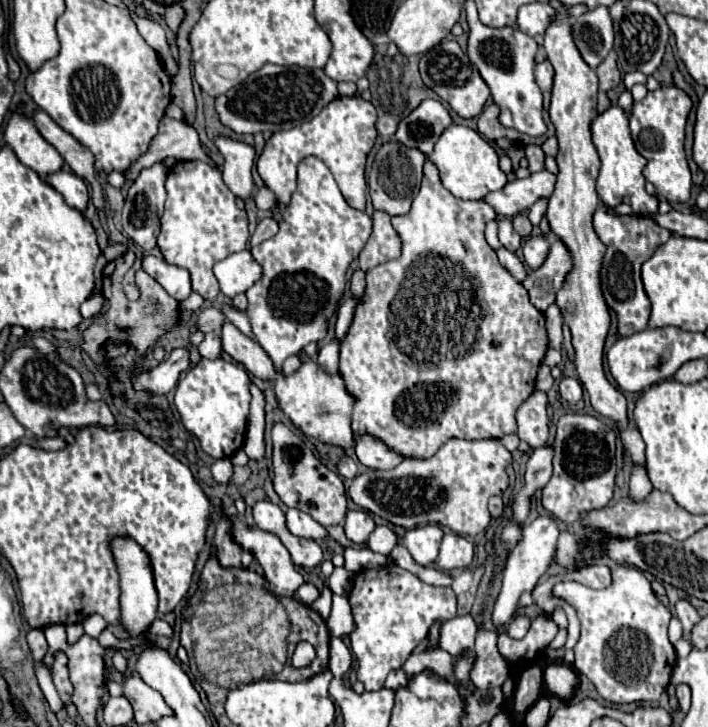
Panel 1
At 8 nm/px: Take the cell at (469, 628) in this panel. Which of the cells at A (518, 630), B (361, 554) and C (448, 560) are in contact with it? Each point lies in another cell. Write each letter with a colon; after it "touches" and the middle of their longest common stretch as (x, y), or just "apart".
A: apart
B: apart
C: apart

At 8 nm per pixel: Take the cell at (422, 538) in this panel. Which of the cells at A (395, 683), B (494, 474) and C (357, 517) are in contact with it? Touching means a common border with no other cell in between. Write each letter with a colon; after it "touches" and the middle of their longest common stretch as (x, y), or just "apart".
A: apart
B: touches (422, 525)
C: apart

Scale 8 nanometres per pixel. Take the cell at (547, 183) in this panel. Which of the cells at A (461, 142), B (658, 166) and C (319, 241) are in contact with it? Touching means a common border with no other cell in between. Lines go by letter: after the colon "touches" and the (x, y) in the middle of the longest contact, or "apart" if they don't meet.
A: touches (493, 191)
B: apart
C: apart

